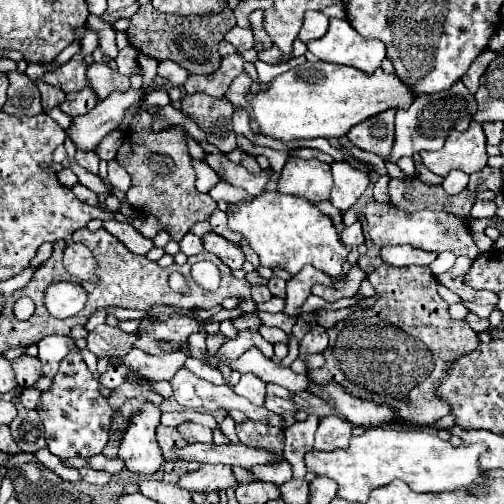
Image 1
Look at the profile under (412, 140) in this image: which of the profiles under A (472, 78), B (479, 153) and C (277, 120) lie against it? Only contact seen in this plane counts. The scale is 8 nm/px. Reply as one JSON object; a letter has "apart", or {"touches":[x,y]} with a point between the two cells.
{"A":{"touches":[466,88]},"B":{"touches":[445,139]},"C":{"touches":[408,107]}}

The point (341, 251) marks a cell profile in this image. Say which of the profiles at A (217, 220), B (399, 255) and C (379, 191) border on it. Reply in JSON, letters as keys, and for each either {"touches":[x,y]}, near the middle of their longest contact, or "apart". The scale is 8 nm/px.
{"A":{"touches":[230,227]},"B":"apart","C":"apart"}

